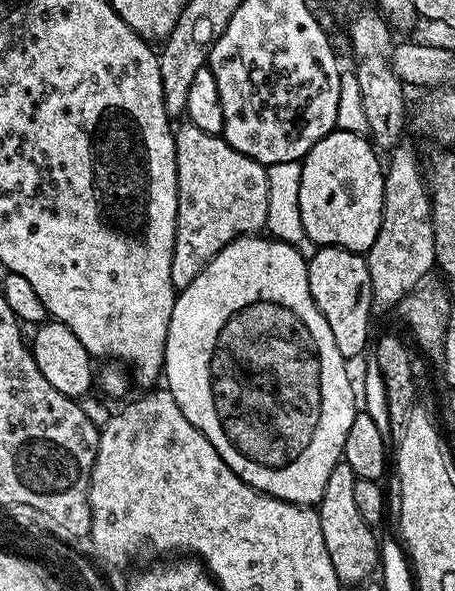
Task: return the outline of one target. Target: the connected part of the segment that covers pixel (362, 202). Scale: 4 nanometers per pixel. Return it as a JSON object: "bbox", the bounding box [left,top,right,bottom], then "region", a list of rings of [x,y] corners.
{"bbox":[300,130,384,254],"region":[[[335,130],[324,138],[320,138],[320,142],[316,142],[316,146],[312,146],[312,150],[302,160],[302,173],[300,174],[300,218],[304,218],[304,230],[308,230],[308,238],[312,238],[314,244],[328,248],[346,248],[350,252],[360,252],[363,254],[370,251],[372,242],[376,242],[376,234],[380,230],[382,199],[384,198],[384,164],[383,161],[378,161],[377,155],[379,156],[379,153],[376,151],[373,143],[365,135],[357,132]]]}

